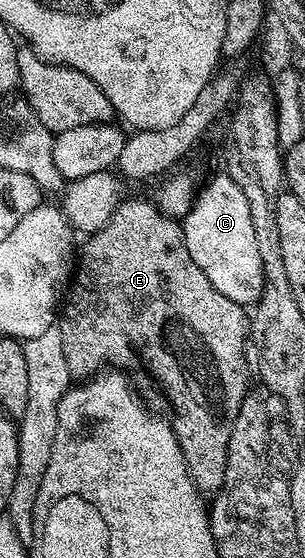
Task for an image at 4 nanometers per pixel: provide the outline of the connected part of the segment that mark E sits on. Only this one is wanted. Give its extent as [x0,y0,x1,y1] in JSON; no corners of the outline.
[58,198,250,493]

